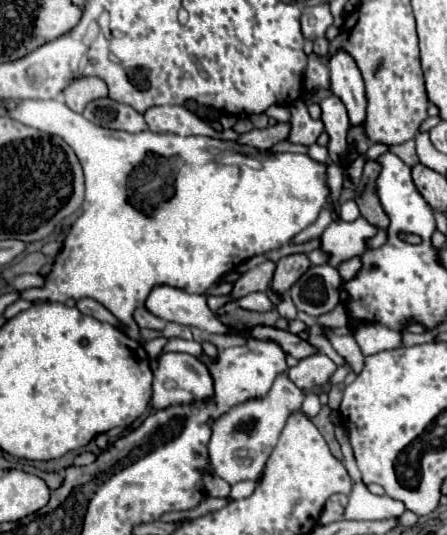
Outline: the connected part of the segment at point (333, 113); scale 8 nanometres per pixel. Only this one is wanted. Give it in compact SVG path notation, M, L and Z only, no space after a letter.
M327 96L325 100L319 102L321 106L321 122L325 124L325 132L329 134L329 158L343 166L345 162L345 152L347 152L347 130L349 130L349 118L343 102L337 96Z

